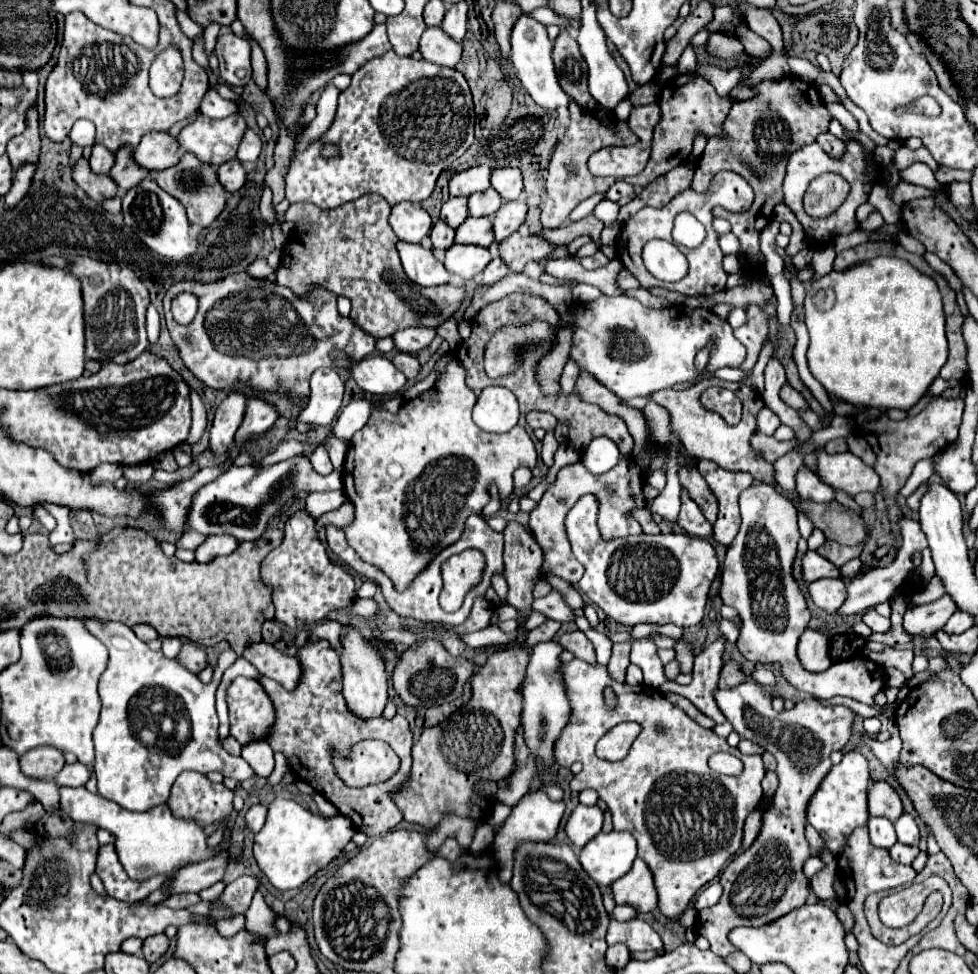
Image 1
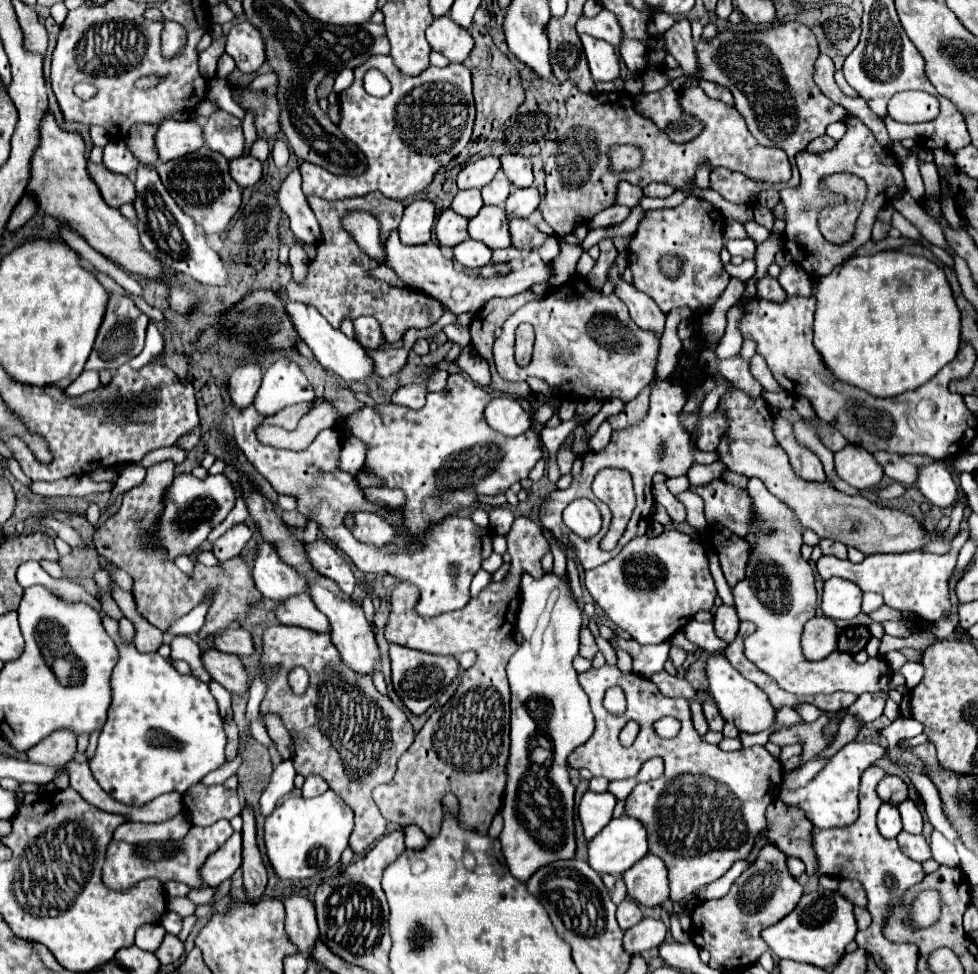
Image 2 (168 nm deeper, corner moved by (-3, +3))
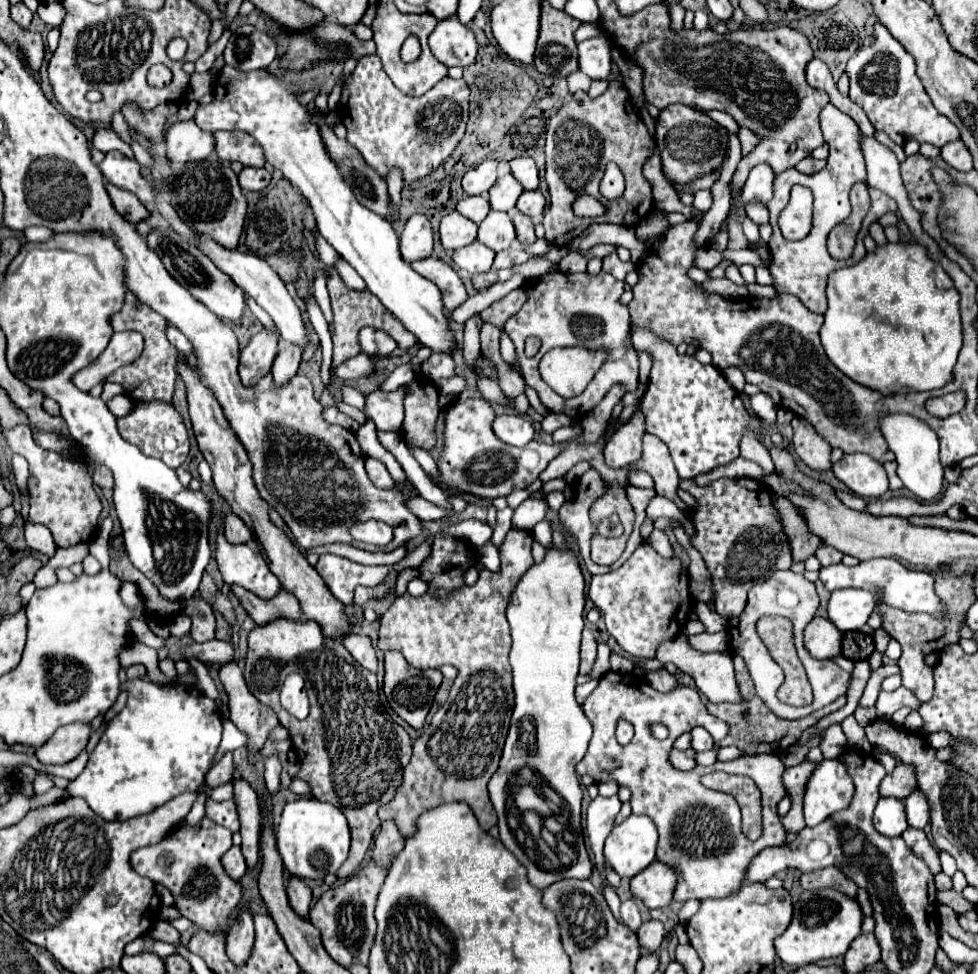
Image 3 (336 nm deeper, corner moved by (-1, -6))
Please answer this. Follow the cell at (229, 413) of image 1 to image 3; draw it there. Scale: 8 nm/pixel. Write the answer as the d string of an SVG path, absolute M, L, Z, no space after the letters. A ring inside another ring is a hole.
M263 329L257 333L247 347L241 349L241 363L239 375L245 385L255 385L265 373L271 371L271 365L277 357L277 343L279 333L271 329Z

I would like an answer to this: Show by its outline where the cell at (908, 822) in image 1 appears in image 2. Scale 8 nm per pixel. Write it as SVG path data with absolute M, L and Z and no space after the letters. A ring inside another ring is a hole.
M907 798L903 804L899 804L899 812L903 818L903 830L909 834L921 834L923 830L923 816L915 800Z

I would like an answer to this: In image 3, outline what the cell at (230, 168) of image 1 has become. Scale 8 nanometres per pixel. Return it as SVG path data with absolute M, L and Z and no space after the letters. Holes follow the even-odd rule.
M245 167L239 173L239 185L243 191L261 191L269 185L271 173L267 169L257 169L257 167Z

